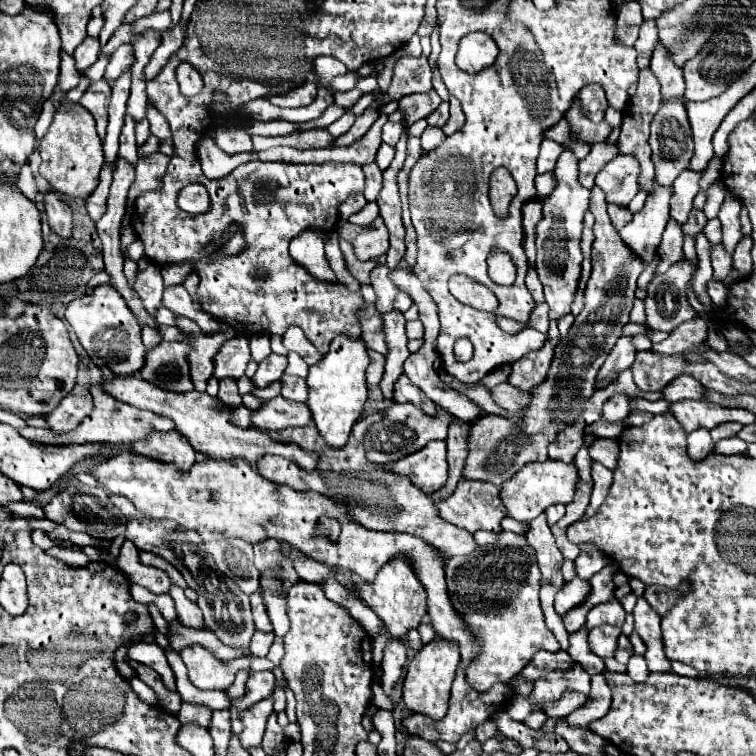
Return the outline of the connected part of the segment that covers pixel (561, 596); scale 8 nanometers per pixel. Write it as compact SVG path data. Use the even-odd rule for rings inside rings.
M575 577L573 581L565 583L563 589L557 593L557 597L555 597L555 611L559 615L565 615L571 609L583 605L585 599L587 599L587 595L589 595L589 591L591 591L589 581L581 579L581 577Z

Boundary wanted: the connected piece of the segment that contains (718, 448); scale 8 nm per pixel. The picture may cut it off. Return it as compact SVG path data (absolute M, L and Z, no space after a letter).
M731 437L731 439L721 439L719 443L715 443L713 453L721 453L721 455L745 455L747 451L747 443L741 441L739 437Z

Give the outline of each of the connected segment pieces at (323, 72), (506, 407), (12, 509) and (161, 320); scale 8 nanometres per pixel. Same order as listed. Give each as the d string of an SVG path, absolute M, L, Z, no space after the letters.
M317 57L315 59L315 71L321 77L321 83L327 87L333 77L345 75L347 67L339 59L335 59L335 57Z
M509 383L495 385L491 389L491 395L493 395L493 401L499 405L501 415L513 417L513 421L517 421L517 417L521 417L521 409L525 409L525 405L529 405L529 393L515 389Z
M11 502L4 505L4 507L13 516L46 518L45 513L43 513L43 509L40 506L29 502Z
M163 305L159 306L156 311L156 321L161 325L174 326L175 314Z

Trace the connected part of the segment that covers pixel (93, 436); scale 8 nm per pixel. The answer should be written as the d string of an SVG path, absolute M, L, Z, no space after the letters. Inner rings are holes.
M91 387L91 395L95 401L95 409L89 417L81 421L77 431L57 435L47 429L37 429L37 427L23 427L19 433L29 439L29 441L41 441L41 443L51 443L51 445L65 445L65 443L133 443L133 441L143 441L151 431L171 431L175 425L169 421L169 417L157 417L157 413L149 413L143 409L137 409L133 405L125 405L109 395L105 395L99 387Z

